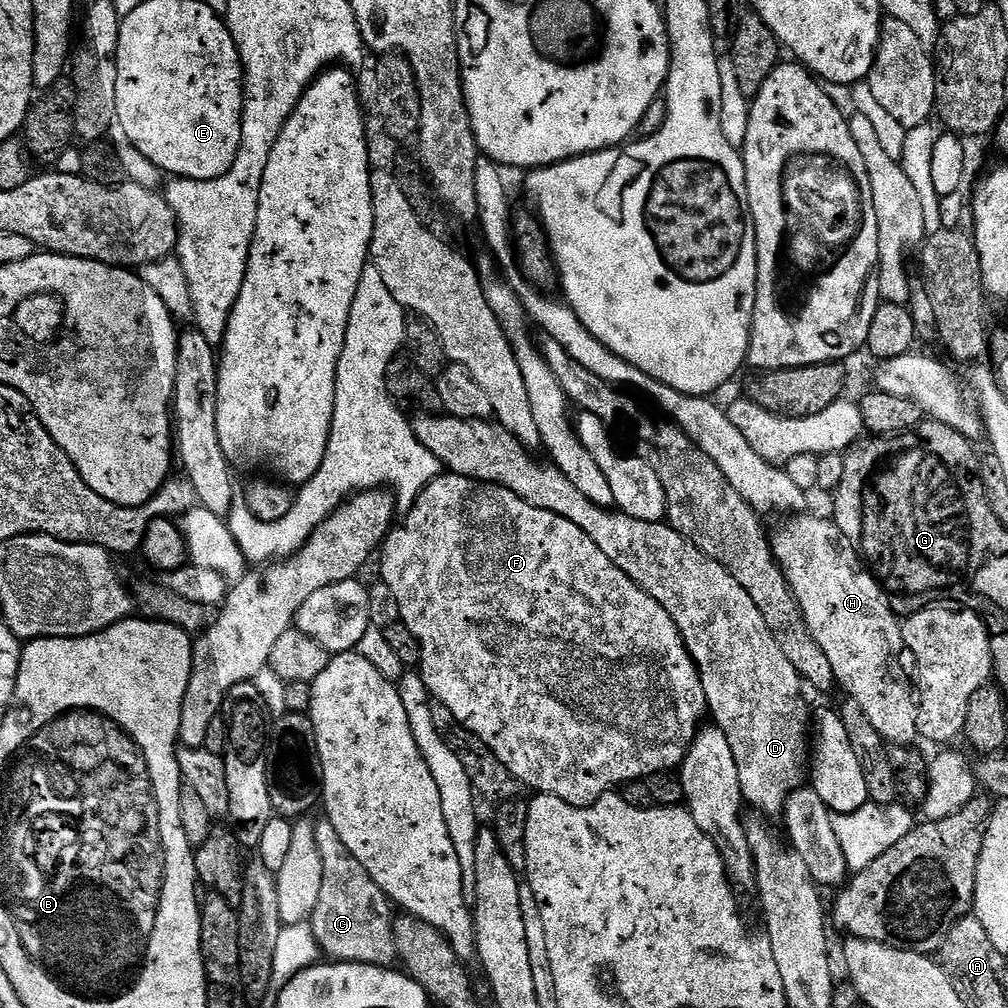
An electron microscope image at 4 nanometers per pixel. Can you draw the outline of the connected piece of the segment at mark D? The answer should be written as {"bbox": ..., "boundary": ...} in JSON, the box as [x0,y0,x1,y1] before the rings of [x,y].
{"bbox":[412,414,810,817],"boundary":[[[420,414],[412,420],[412,429],[418,442],[422,442],[422,446],[426,446],[426,450],[430,450],[430,454],[434,454],[449,473],[497,484],[518,494],[518,498],[522,498],[522,502],[530,502],[530,506],[550,510],[574,522],[574,526],[594,538],[594,546],[598,546],[598,550],[602,550],[618,570],[626,573],[634,583],[642,586],[642,590],[646,590],[646,594],[650,594],[650,598],[654,598],[654,602],[663,606],[666,614],[674,618],[674,626],[678,626],[684,645],[700,672],[702,688],[708,699],[708,712],[716,719],[713,720],[715,727],[724,731],[730,750],[734,750],[738,782],[745,801],[751,807],[753,804],[760,811],[757,813],[765,817],[779,817],[788,797],[805,787],[810,776],[810,708],[808,712],[804,692],[800,689],[801,673],[776,641],[777,633],[766,626],[761,605],[756,605],[759,604],[757,597],[751,596],[725,565],[698,551],[686,537],[675,532],[671,524],[642,522],[638,518],[630,518],[625,512],[598,507],[551,463],[536,465],[532,457],[535,455],[524,448],[514,434],[495,422],[463,420],[447,414]]]}

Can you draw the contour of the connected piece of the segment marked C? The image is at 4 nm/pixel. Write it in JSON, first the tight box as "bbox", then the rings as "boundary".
{"bbox":[310,822,398,965],"boundary":[[[320,822],[315,827],[325,874],[322,877],[321,898],[310,923],[323,955],[346,964],[395,965],[398,957],[393,928],[394,908],[388,895],[378,887],[374,878],[370,878],[362,862],[346,850],[332,824]]]}

